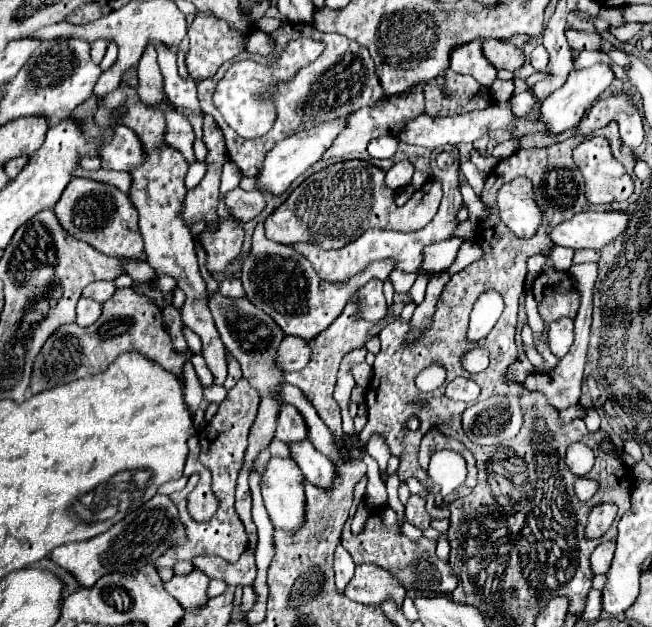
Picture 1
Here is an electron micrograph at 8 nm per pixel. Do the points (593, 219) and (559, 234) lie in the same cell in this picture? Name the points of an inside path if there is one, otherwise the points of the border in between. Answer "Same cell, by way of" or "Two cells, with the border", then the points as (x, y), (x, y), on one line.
Same cell, by way of (576, 234)

